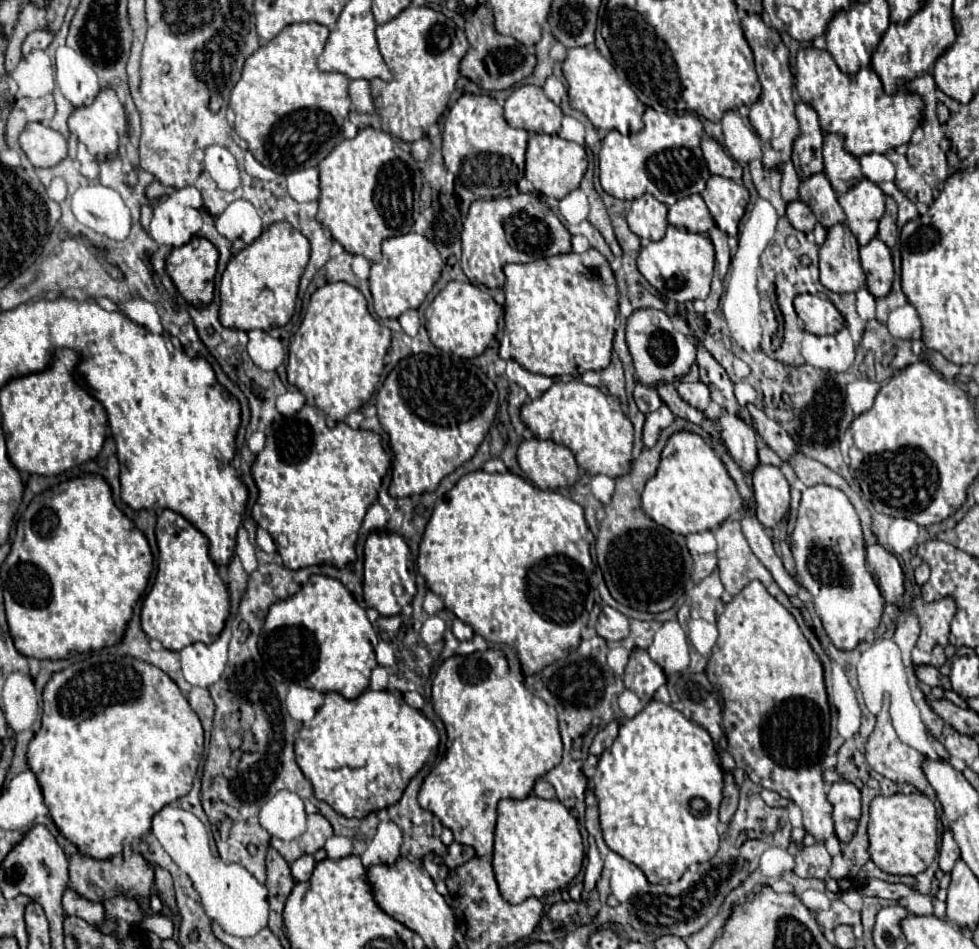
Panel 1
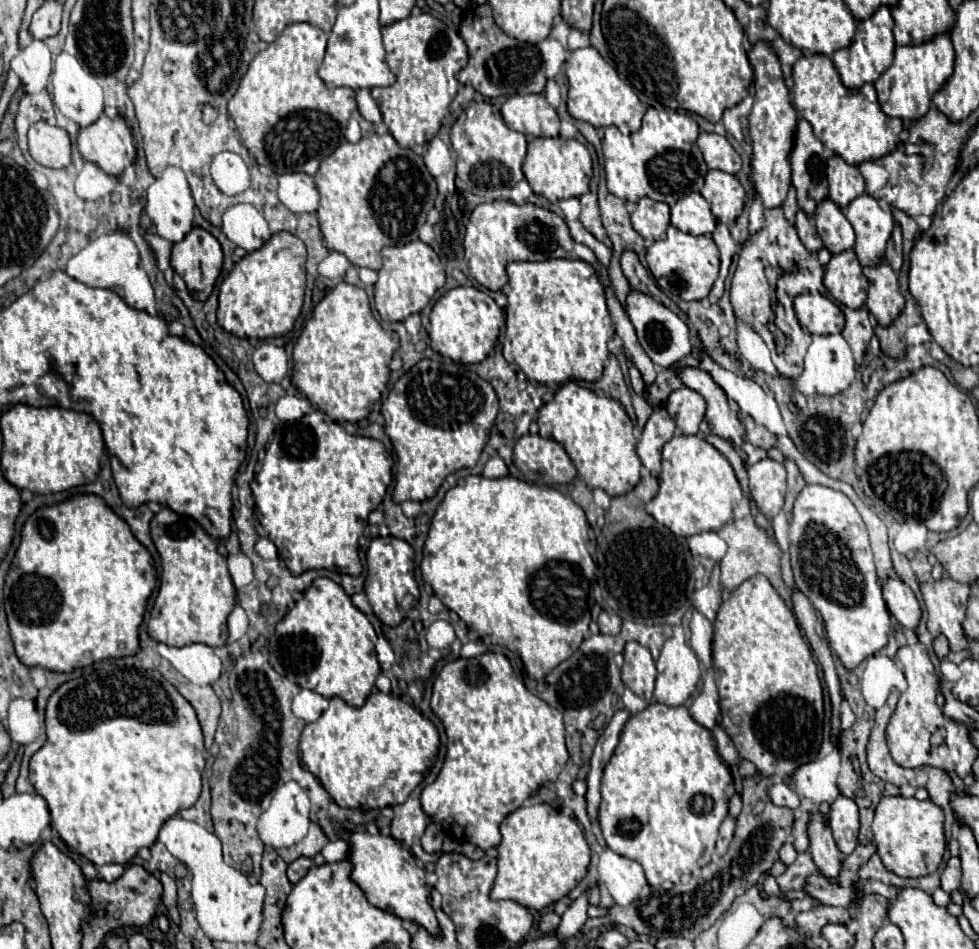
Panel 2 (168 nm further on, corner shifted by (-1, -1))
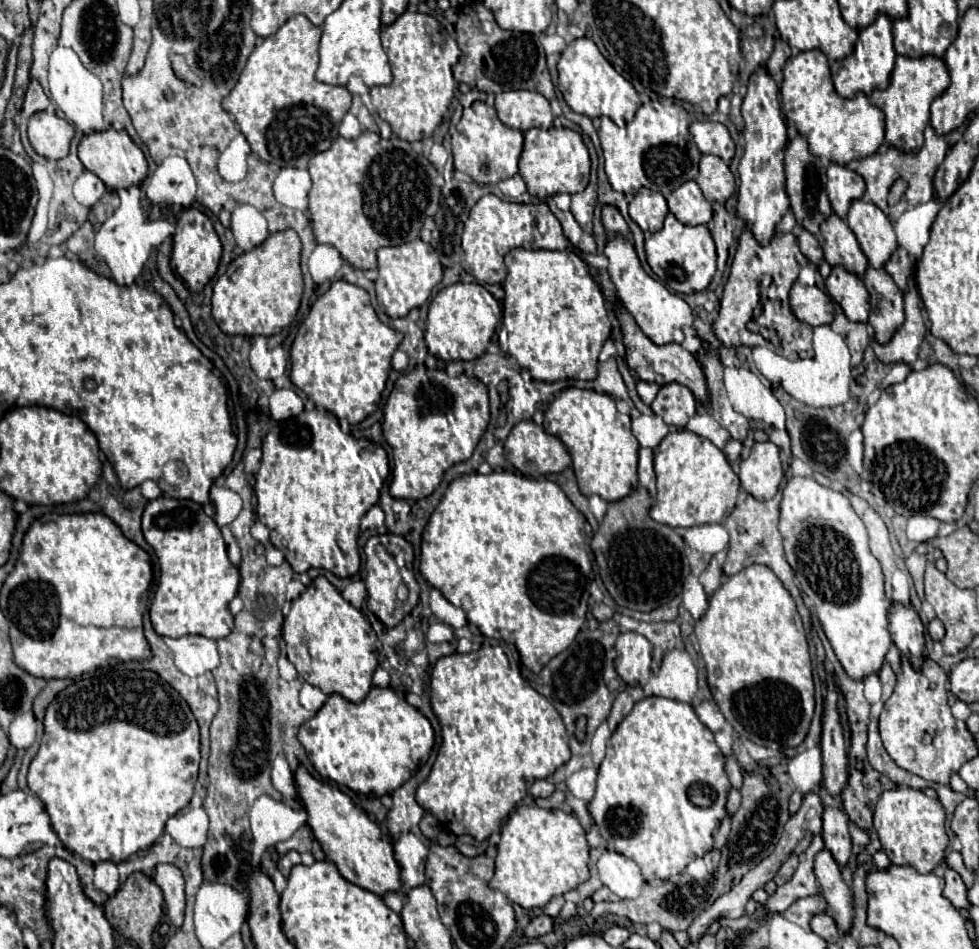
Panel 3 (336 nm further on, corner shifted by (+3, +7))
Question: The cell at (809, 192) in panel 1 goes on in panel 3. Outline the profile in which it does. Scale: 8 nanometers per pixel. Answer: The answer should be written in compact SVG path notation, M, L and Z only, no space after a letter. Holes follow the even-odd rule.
M832 213L822 225L818 241L824 249L824 259L830 265L844 265L848 271L856 275L864 275L868 261L856 241L856 235L850 231L846 221Z

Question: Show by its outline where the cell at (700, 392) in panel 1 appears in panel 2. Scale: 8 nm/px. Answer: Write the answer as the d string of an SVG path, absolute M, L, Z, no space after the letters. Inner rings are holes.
M682 387L682 389L676 389L670 393L670 397L666 401L666 411L670 413L676 427L684 435L696 435L698 425L704 419L706 407L704 407L704 399L700 399L700 395L696 395L696 391Z

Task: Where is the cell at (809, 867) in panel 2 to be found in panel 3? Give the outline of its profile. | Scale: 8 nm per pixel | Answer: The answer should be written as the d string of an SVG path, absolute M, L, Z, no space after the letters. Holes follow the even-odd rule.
M790 855L790 857L782 863L780 871L776 873L774 883L776 883L776 885L784 885L784 883L788 883L788 879L792 879L796 867L798 867L798 857L796 857L796 855Z

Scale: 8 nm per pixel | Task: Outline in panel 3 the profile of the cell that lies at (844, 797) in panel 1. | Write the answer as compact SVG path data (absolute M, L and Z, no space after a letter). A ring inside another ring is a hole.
M826 807L824 809L824 827L822 827L822 837L824 845L830 849L834 859L844 867L850 859L850 831L848 831L848 813L842 807Z

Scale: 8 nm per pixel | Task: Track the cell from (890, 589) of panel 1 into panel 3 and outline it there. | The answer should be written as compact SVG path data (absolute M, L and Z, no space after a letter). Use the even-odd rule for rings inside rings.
M892 603L888 623L896 647L918 667L924 657L924 625L916 609L912 605Z

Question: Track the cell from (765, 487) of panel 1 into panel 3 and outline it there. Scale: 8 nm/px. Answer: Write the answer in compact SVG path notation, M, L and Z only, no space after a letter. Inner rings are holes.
M770 441L756 443L738 473L742 487L756 499L772 499L782 483L782 463L778 447Z

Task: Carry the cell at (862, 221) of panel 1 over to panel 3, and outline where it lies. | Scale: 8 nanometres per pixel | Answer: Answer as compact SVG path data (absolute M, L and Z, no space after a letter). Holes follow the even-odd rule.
M856 199L850 205L846 223L856 235L868 263L876 269L884 267L884 263L890 259L898 243L896 243L896 233L892 229L892 223L880 211L880 207L876 207L870 201Z

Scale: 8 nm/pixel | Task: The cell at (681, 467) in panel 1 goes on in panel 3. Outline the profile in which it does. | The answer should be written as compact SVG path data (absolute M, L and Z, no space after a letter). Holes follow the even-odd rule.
M676 429L660 441L654 449L654 471L657 493L650 515L658 523L670 527L720 523L736 505L740 489L738 475L714 443L688 429Z

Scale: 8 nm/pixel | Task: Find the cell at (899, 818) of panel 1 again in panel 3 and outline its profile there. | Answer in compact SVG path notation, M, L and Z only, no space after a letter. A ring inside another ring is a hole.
M910 787L884 791L874 809L874 829L888 859L894 865L910 865L918 873L932 873L944 857L948 845L944 819L944 807L938 799L930 799L922 791Z

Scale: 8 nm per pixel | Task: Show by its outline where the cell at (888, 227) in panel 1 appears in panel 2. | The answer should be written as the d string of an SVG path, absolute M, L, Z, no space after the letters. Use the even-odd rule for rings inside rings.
M896 225L896 227L894 227L894 233L892 233L890 241L888 241L886 263L888 263L896 273L900 273L902 261L904 261L904 255L902 255L902 233L900 233L900 227Z

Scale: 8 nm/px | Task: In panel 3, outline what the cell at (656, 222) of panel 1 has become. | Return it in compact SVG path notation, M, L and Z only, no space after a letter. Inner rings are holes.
M648 189L638 191L638 195L634 195L634 199L630 201L630 217L632 221L638 223L642 231L648 233L660 231L666 213L668 213L666 199L658 191Z

